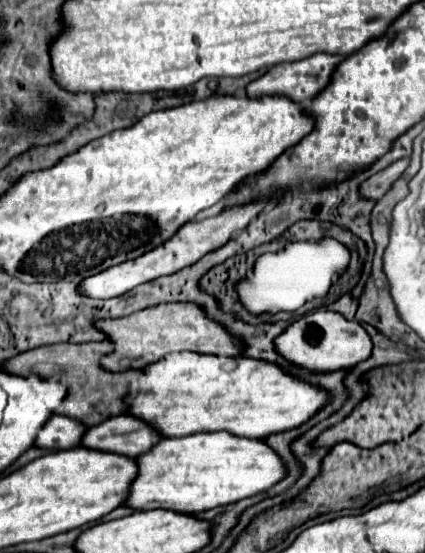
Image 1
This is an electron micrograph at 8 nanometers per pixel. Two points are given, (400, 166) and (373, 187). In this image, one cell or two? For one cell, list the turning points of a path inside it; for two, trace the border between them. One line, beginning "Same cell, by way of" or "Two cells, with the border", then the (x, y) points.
Same cell, by way of (384, 179)

